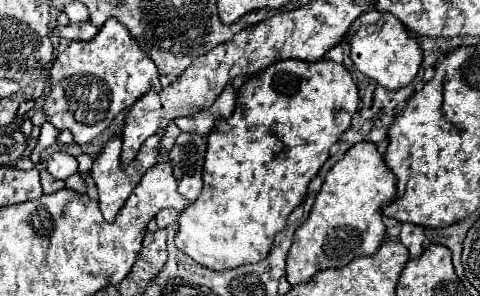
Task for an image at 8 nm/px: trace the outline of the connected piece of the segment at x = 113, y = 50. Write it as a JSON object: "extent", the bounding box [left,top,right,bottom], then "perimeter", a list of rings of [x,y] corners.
{"extent":[43,18,159,144],"perimeter":[[[109,18],[97,32],[97,36],[89,42],[61,40],[57,48],[57,60],[49,70],[49,80],[51,80],[51,94],[45,98],[43,104],[45,120],[51,122],[59,132],[69,130],[75,136],[75,144],[89,144],[91,140],[95,140],[105,128],[109,128],[109,124],[121,110],[129,108],[147,90],[155,88],[159,92],[157,66],[147,54],[143,54],[143,50],[129,34],[129,30],[115,18]]]}

